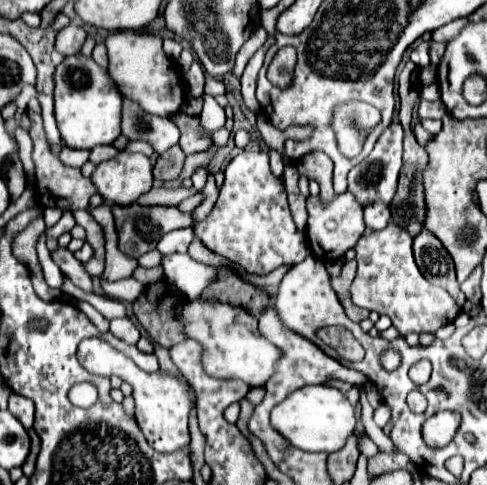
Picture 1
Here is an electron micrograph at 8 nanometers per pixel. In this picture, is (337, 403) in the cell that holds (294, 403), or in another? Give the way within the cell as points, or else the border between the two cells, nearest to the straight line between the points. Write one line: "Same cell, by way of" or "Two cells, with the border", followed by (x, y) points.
Same cell, by way of (316, 408)

